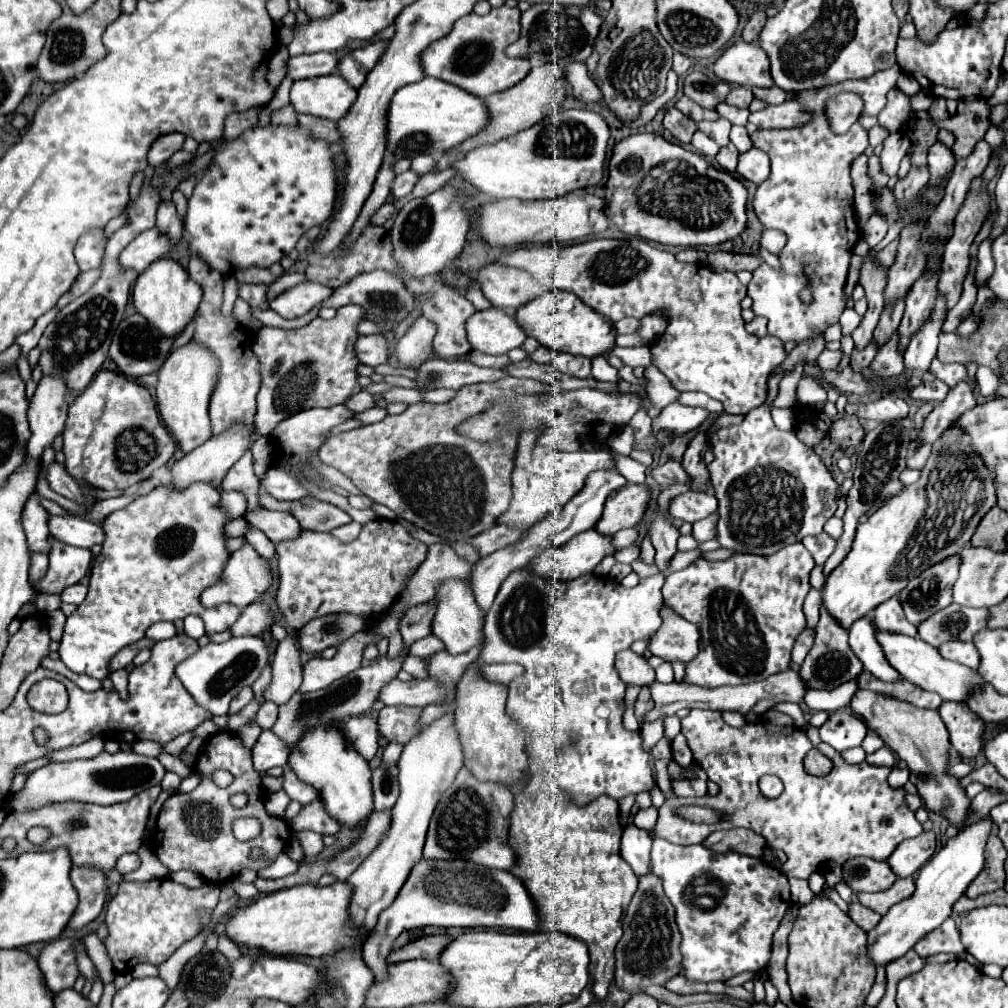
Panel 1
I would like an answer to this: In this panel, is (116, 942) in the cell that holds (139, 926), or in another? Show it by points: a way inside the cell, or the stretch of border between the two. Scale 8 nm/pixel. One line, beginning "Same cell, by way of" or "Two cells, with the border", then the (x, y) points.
Same cell, by way of (121, 940)

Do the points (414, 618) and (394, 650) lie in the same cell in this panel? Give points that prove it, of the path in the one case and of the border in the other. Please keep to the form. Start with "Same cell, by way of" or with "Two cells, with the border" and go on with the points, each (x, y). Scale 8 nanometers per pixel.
Two cells, with the border (397, 627), (397, 629), (400, 631), (401, 637), (403, 638), (405, 644), (405, 652)

